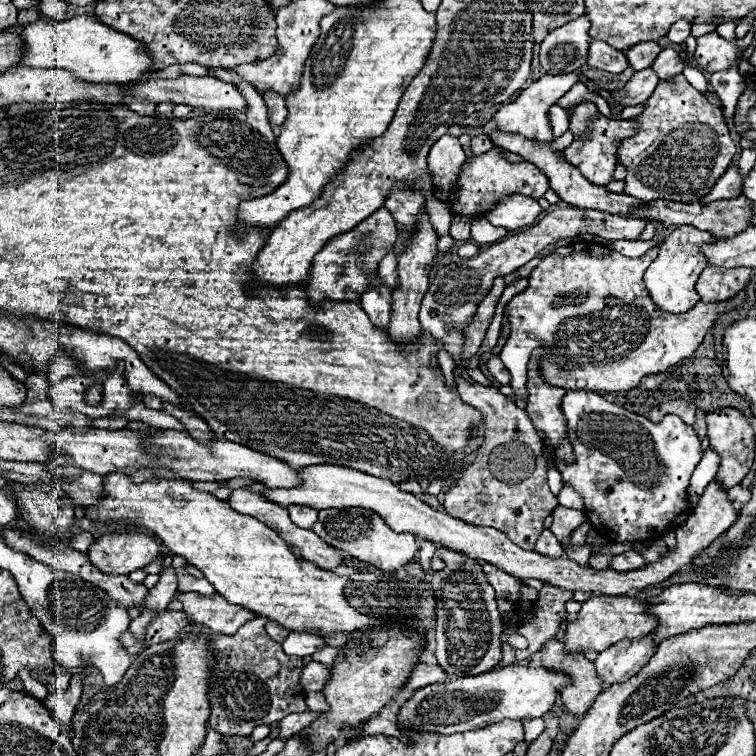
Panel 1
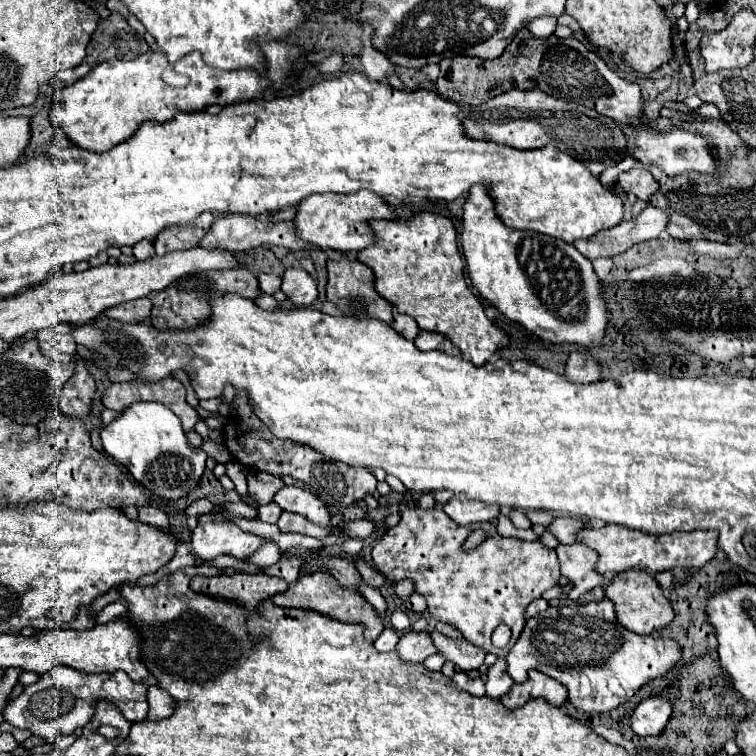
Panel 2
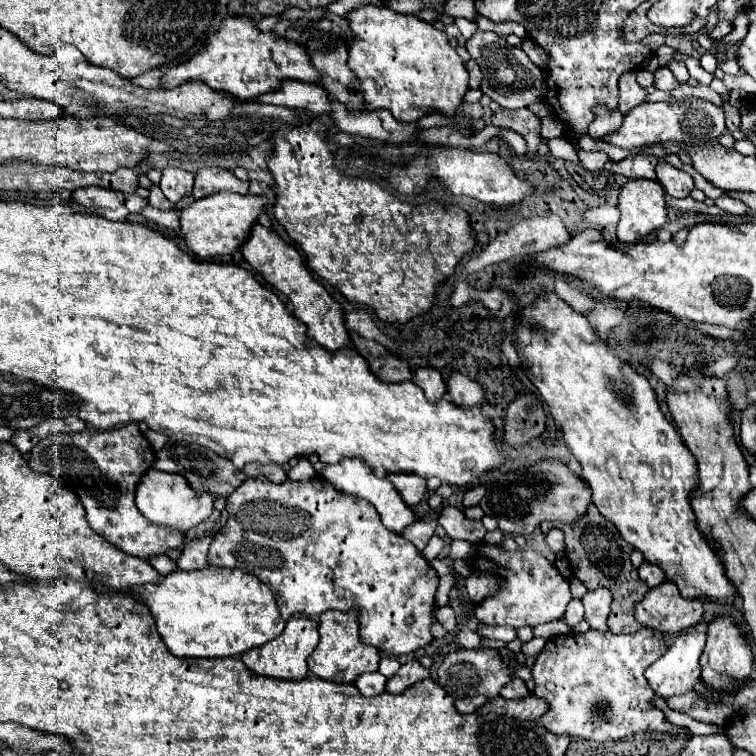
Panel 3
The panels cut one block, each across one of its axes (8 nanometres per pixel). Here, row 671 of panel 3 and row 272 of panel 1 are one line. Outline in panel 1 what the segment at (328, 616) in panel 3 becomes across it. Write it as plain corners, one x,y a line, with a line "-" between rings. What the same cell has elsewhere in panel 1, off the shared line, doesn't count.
380,208
350,232
338,234
332,240
328,240
312,260
310,278
306,284
306,294
310,304
318,308
326,300
360,302
360,296
348,296
348,294
368,292
368,286
372,286
372,276
376,274
380,260
394,248
396,238
398,230
392,214
386,208

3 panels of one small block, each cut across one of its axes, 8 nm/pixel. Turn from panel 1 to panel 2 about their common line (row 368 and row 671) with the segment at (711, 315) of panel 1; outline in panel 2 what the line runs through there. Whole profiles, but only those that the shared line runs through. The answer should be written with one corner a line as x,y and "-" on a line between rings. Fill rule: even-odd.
608,598
602,602
592,602
584,606
562,606
562,608
546,608
538,616
526,620
526,626
514,644
514,648
508,654
508,674
514,678
514,682
526,682
528,670
540,670
558,682
562,682
568,688
568,700
572,706
584,710
584,712
608,712
620,704
624,704
628,698
636,694
638,688
642,688
648,680
660,678
672,668
680,658
680,648
670,638
660,636
640,636
624,626
620,626
614,618
614,606
-
582,680
590,682
590,694
582,698

